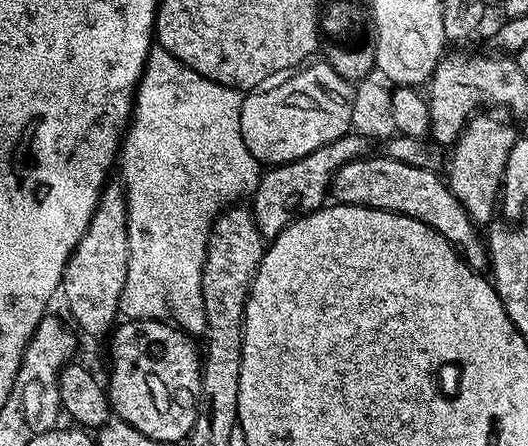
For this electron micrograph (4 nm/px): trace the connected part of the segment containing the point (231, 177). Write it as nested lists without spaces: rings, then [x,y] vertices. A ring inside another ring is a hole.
[[[157,45],[151,47],[150,56],[146,59],[146,68],[142,79],[138,83],[138,90],[134,96],[134,114],[130,126],[120,148],[122,167],[121,178],[124,180],[124,194],[126,196],[126,232],[128,233],[128,277],[124,281],[120,311],[126,319],[161,319],[169,321],[182,328],[187,335],[198,337],[203,334],[204,297],[202,296],[202,274],[204,273],[204,257],[206,256],[206,242],[215,219],[221,211],[237,204],[245,197],[253,196],[258,188],[260,178],[260,164],[252,153],[248,153],[248,145],[244,145],[244,137],[240,133],[240,109],[242,108],[243,92],[236,87],[225,87],[184,65],[168,49]]]

